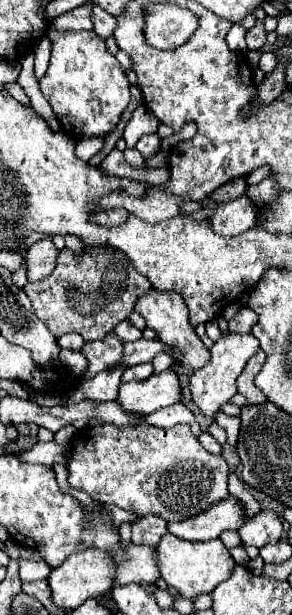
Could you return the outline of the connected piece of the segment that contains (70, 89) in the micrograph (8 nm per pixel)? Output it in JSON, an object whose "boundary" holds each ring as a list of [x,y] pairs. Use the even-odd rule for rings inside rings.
{"boundary":[[[49,28],[45,38],[51,40],[51,62],[39,84],[63,130],[71,138],[109,134],[129,104],[129,80],[117,58],[107,52],[103,38],[95,32],[59,32]]]}

